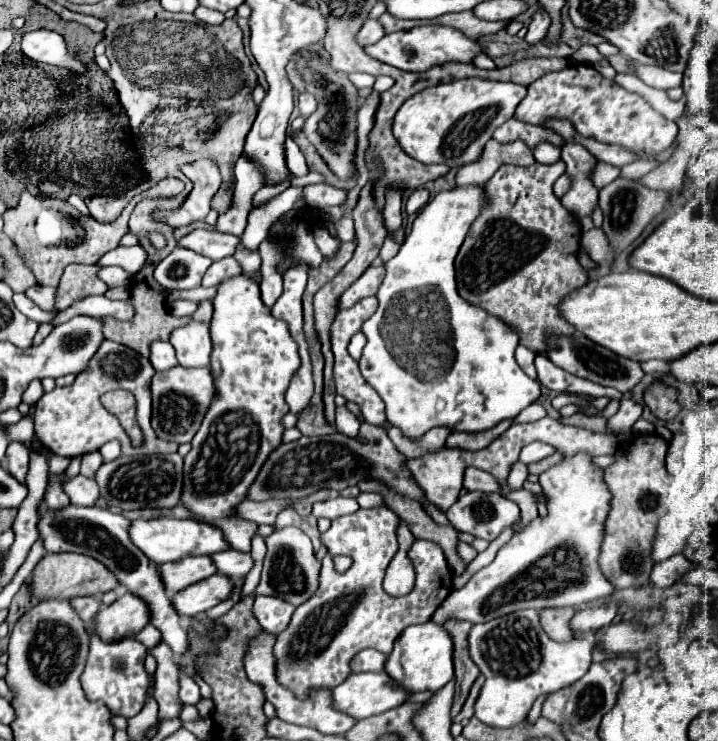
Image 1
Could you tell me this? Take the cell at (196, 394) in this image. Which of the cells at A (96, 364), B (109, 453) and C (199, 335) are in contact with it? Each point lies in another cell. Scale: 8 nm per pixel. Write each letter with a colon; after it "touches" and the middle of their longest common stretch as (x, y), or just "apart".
A: touches (151, 414)
B: apart
C: touches (192, 367)

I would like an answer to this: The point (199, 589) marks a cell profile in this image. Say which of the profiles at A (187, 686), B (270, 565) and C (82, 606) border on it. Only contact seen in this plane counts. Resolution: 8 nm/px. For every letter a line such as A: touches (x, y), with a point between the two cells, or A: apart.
A: apart
B: apart
C: apart

